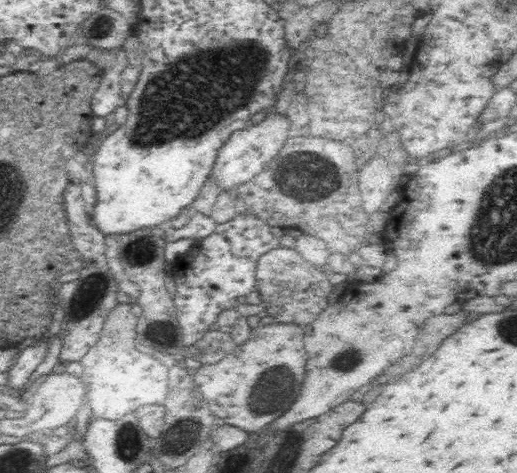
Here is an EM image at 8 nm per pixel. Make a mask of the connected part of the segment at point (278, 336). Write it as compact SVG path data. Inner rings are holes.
M268 311L260 314L258 325L251 330L246 341L224 345L209 355L196 371L189 373L189 382L202 399L210 403L208 409L218 423L258 433L266 427L272 427L278 419L286 415L292 402L296 400L294 398L305 377L306 363L303 328L293 323L279 324L275 322L272 312ZM251 393L262 393L258 395L262 403L250 403Z

